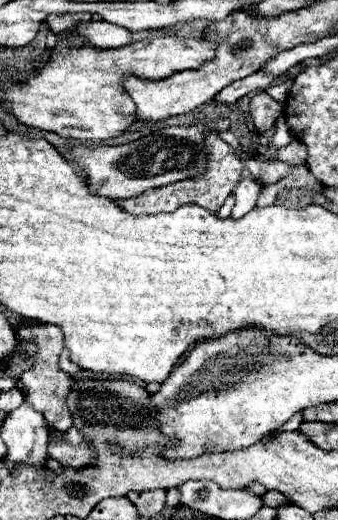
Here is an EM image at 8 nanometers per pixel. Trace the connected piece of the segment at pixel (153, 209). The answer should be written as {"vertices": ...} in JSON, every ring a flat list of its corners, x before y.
{"vertices":[[216,134,206,136,206,156,208,156,206,174,198,174,198,178,188,178,182,182,174,182,174,184,168,184,162,188,148,190,146,194,138,194,138,198,130,198,130,200,120,198,120,200,116,200,118,206,122,210,128,210,128,214,158,214,158,212,174,212,182,204,198,204,198,206,210,210,212,214,216,214,218,208,224,204,226,196,230,196,234,186,240,182,242,160,236,154,236,150,228,142,220,140]]}

